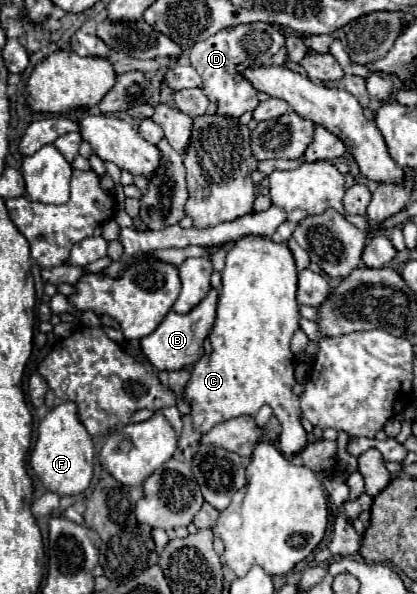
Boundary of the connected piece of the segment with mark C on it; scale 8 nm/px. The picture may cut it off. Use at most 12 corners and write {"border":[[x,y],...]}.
{"border":[[243,237],[225,257],[211,353],[183,397],[207,433],[263,405],[307,445],[289,341],[297,267]]}

